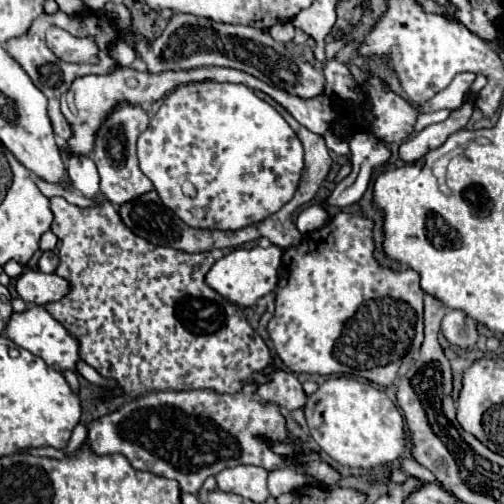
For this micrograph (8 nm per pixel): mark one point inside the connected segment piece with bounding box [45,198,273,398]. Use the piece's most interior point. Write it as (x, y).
(143, 315)

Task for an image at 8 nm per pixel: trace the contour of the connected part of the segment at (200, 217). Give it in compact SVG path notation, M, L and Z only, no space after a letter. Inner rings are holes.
M203 80L203 82L189 82L189 84L181 84L177 86L161 104L161 108L157 110L157 114L153 116L153 120L149 122L147 130L139 136L137 140L137 156L139 156L139 167L143 170L143 174L153 182L161 202L171 208L185 224L193 226L193 228L205 228L205 230L239 230L245 228L249 224L261 222L267 216L275 214L283 204L287 204L299 184L301 178L301 170L304 168L304 149L297 138L297 134L293 132L293 128L285 122L285 118L265 100L261 100L251 88L247 88L245 84L221 84L215 80ZM189 180L195 188L197 188L197 196L195 198L185 198L185 194L181 192L181 184Z

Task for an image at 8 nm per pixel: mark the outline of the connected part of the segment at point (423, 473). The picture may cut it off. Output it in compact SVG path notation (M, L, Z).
M403 458L401 461L402 467L406 473L415 476L423 481L435 483L442 487L442 485L436 480L435 476L427 468L421 466L414 460Z

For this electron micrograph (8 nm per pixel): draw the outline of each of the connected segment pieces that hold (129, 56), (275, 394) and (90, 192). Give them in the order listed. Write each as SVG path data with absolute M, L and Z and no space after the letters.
M121 40L111 44L109 50L111 50L111 56L115 56L121 66L131 66L135 62L135 52L125 42L121 42Z
M275 370L271 374L271 382L259 386L257 396L261 400L271 400L285 410L303 408L303 404L307 400L307 396L303 396L301 382L295 378L295 374L283 372L283 370Z
M73 156L67 158L67 176L75 190L79 190L85 198L99 196L99 174L95 162L89 156Z

